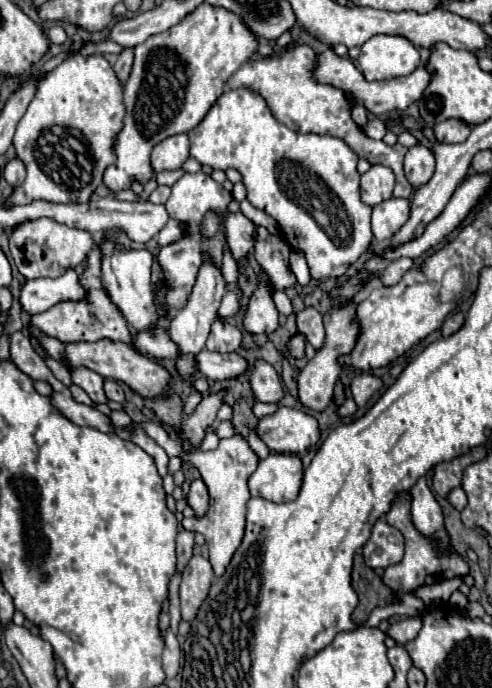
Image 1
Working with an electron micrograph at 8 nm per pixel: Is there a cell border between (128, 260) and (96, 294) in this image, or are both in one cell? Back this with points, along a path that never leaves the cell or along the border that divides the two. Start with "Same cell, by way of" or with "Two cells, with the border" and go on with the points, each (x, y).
Two cells, with the border (97, 242), (102, 246), (103, 261), (101, 268), (104, 287), (112, 301), (116, 304), (116, 307), (124, 314), (130, 329), (134, 333)

